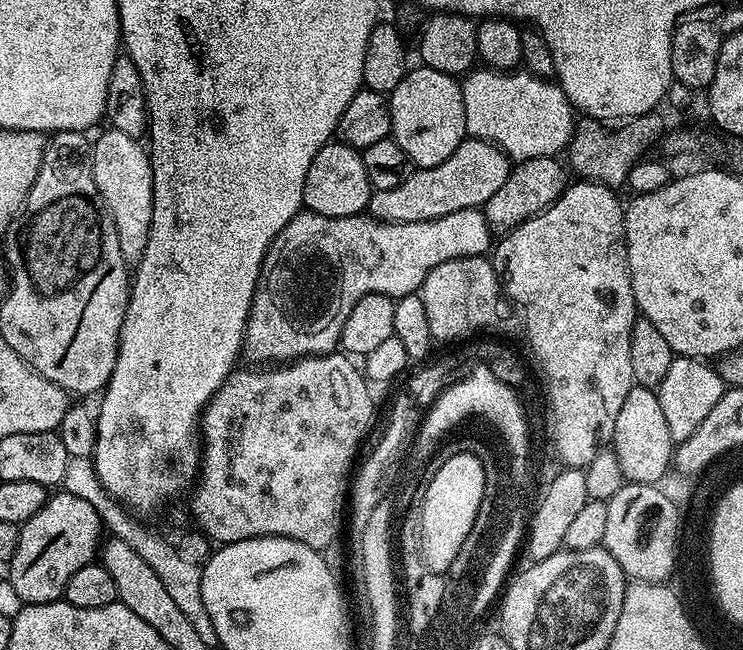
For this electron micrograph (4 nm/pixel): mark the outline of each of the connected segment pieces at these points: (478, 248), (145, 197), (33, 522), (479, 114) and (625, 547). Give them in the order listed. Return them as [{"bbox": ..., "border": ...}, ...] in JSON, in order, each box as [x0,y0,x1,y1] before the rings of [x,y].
[{"bbox":[243,208,494,366],"border":[[[480,208],[458,210],[454,214],[446,214],[442,218],[423,220],[422,222],[377,220],[368,214],[334,218],[326,214],[301,210],[294,218],[290,218],[290,222],[286,222],[286,226],[282,226],[282,230],[276,235],[271,246],[268,247],[268,253],[262,262],[262,266],[260,267],[260,280],[256,283],[256,293],[252,299],[250,314],[248,315],[248,325],[244,331],[243,355],[245,357],[249,356],[249,358],[252,359],[249,361],[251,361],[253,365],[275,366],[285,362],[301,360],[304,356],[324,356],[328,352],[335,352],[340,344],[340,335],[342,334],[343,326],[346,324],[347,318],[350,316],[350,312],[354,310],[354,306],[364,295],[379,294],[391,298],[399,298],[412,293],[419,293],[426,274],[430,274],[430,270],[434,270],[434,266],[438,266],[447,260],[462,258],[463,256],[483,256],[493,247],[493,244],[494,230],[488,225],[488,220]]]},{"bbox":[90,127,154,262],"border":[[[113,127],[106,130],[90,151],[95,185],[115,224],[123,258],[129,262],[140,260],[146,250],[146,238],[150,238],[150,218],[154,212],[152,157],[137,137]]]},{"bbox":[6,492,102,604],"border":[[[57,492],[57,496],[56,493],[49,495],[34,518],[20,525],[18,551],[6,568],[6,578],[18,590],[18,598],[24,604],[49,604],[61,599],[66,582],[82,566],[97,559],[102,544],[102,521],[94,506],[69,492]]]},{"bbox":[462,66,578,161],"border":[[[480,66],[463,77],[462,87],[468,136],[474,140],[488,140],[491,144],[497,144],[508,155],[509,161],[556,156],[567,149],[572,135],[576,133],[578,116],[568,100],[568,95],[562,91],[559,83],[544,80],[530,71],[498,72],[495,68]]]},{"bbox":[602,482,682,584],"border":[[[625,482],[606,503],[606,526],[602,530],[602,547],[622,566],[625,577],[641,584],[656,584],[662,576],[674,570],[678,552],[666,548],[682,534],[682,512],[663,492],[663,487],[654,484]]]}]

